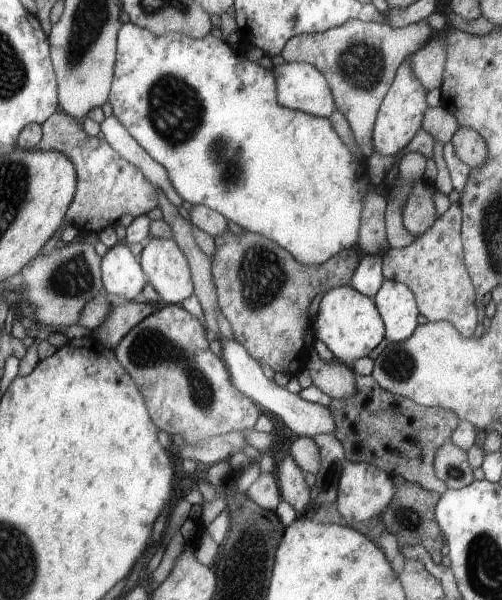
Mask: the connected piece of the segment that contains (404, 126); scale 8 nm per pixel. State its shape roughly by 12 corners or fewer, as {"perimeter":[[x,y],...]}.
{"perimeter":[[409,56],[380,108],[375,151],[393,156],[421,128],[427,89]]}

